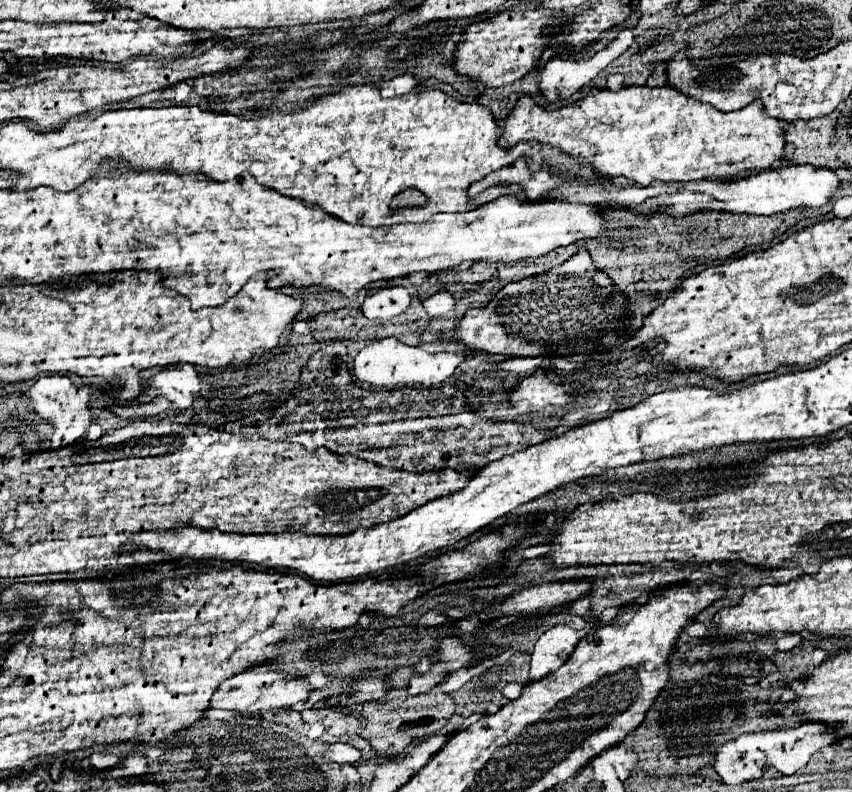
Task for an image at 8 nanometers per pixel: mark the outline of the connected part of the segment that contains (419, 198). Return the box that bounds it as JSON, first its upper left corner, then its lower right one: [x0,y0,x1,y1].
[394,190,424,206]

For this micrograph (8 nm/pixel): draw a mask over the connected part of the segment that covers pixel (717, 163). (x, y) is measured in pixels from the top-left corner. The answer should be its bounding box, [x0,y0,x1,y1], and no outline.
[498,86,784,186]

